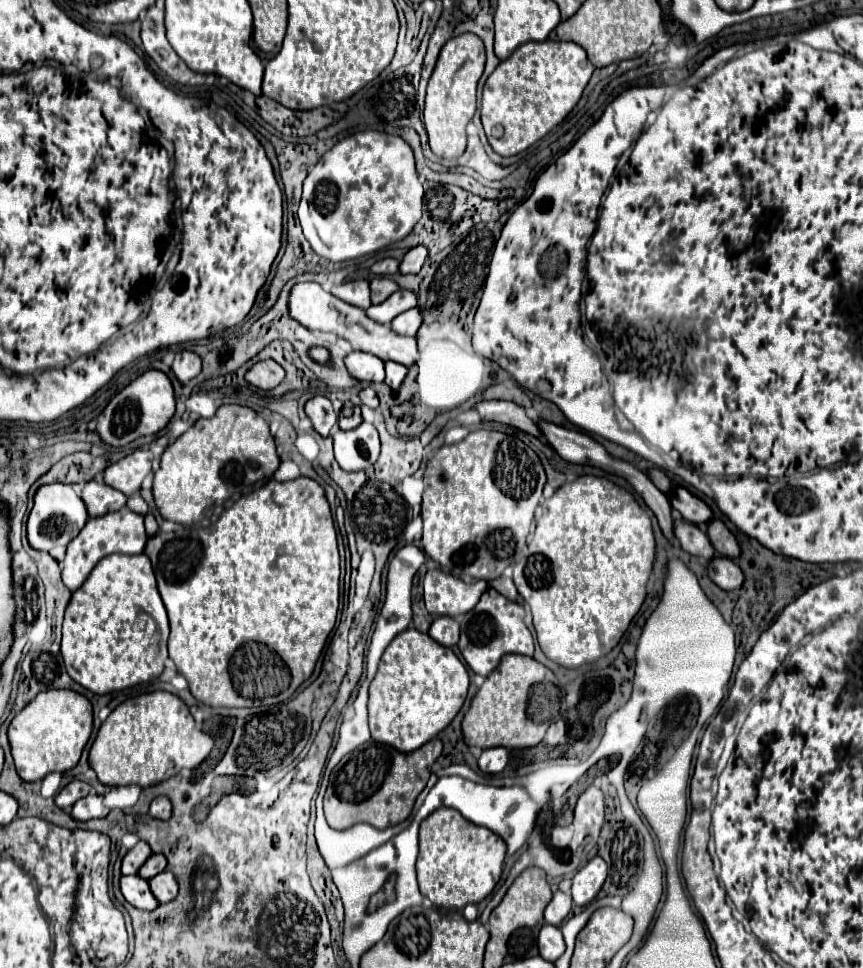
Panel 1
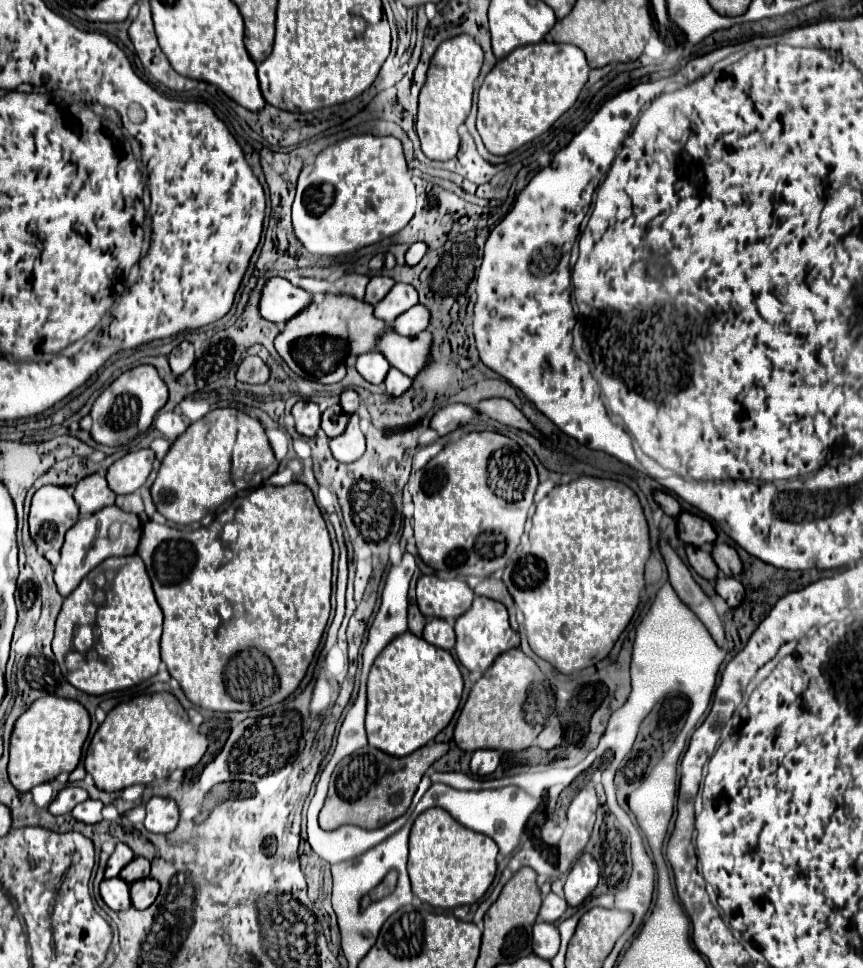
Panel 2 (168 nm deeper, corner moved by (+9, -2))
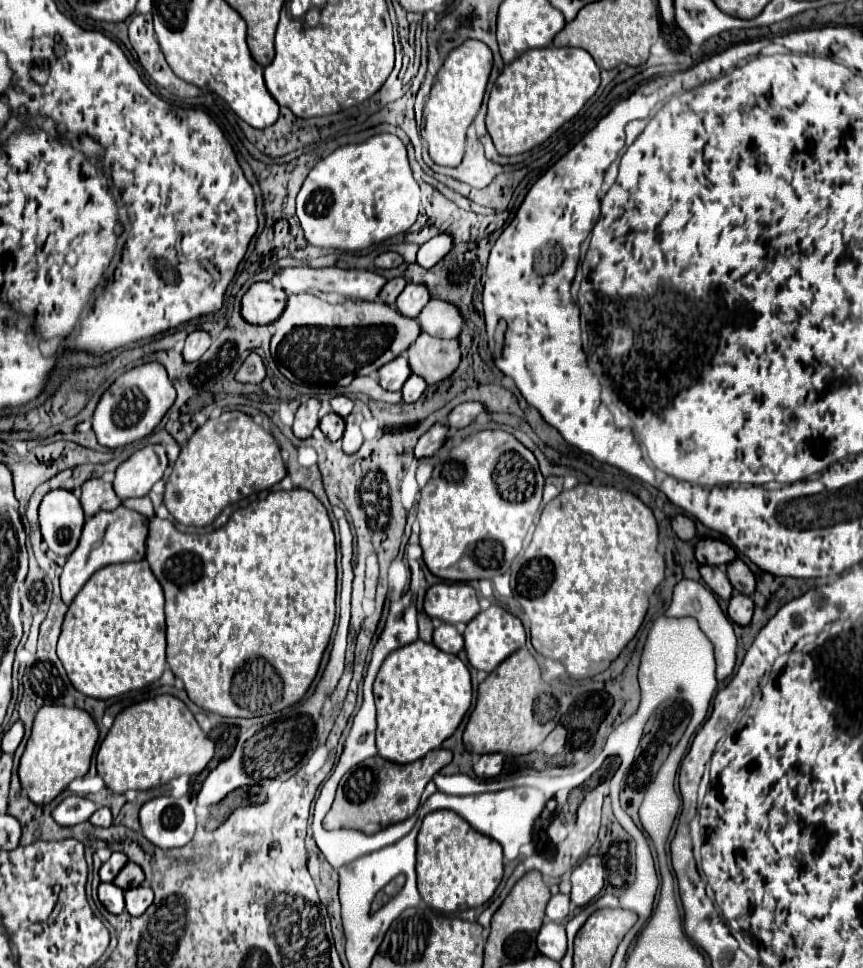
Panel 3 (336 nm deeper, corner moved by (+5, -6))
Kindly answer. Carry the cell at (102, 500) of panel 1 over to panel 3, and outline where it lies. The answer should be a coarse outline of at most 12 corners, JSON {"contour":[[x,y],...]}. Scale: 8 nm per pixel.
{"contour":[[84,482],[80,502],[86,518],[120,506],[112,484]]}

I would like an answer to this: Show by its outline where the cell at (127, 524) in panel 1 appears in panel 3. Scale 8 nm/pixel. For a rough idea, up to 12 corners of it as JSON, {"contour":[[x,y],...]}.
{"contour":[[118,506],[82,530],[62,576],[70,604],[88,578],[142,560],[148,518]]}

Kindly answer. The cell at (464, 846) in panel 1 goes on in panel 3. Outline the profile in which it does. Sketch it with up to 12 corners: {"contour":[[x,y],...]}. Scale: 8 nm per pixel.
{"contour":[[452,810],[418,832],[424,902],[478,908],[502,880],[502,846]]}

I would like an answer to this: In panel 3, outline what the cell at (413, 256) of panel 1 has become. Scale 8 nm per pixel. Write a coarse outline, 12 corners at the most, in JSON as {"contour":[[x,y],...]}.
{"contour":[[438,234],[420,246],[416,260],[432,268],[450,252],[452,236]]}

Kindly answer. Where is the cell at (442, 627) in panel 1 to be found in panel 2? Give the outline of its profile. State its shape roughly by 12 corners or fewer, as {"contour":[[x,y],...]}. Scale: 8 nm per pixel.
{"contour":[[442,618],[424,626],[424,640],[442,650],[454,646],[454,628]]}

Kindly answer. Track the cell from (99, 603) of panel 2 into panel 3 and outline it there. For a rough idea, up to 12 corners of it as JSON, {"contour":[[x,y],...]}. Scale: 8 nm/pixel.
{"contour":[[146,560],[106,566],[66,612],[58,658],[100,700],[166,668]]}

